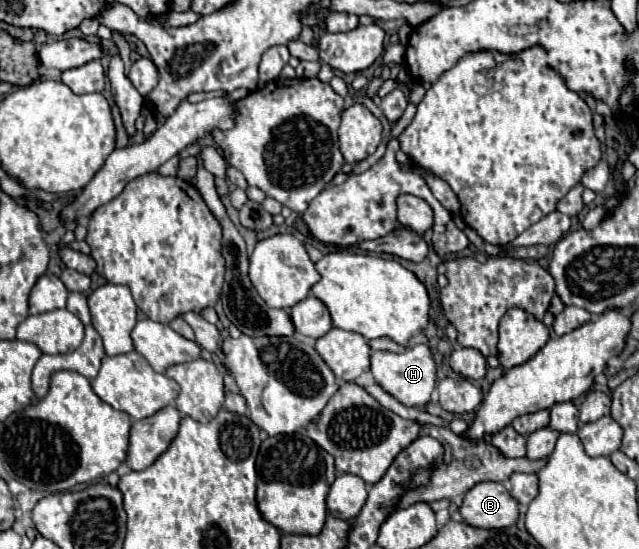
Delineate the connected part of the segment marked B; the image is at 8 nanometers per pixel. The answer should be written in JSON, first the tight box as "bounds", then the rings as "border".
{"bounds":[460,483,518,529],"border":[[[478,483],[474,485],[460,505],[460,513],[466,523],[482,529],[504,529],[518,521],[518,501],[502,483]]]}

